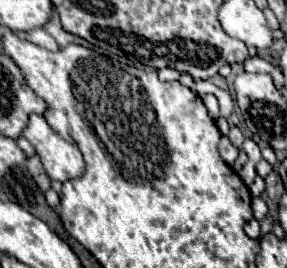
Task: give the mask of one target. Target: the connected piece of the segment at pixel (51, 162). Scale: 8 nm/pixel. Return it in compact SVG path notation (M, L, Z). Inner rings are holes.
M31 114L29 124L23 130L23 136L33 144L51 180L65 182L83 174L85 162L79 148L55 134L43 116Z

